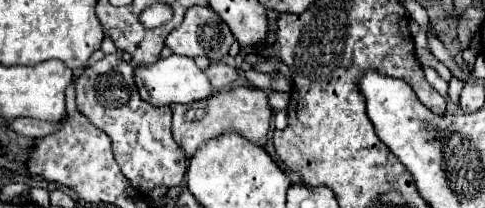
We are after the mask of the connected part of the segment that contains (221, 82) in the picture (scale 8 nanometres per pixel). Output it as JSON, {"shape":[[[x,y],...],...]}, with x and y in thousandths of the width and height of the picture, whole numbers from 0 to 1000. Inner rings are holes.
{"shape":[[[452,293],[435,303],[435,313],[423,332],[423,351],[427,351],[427,370],[431,370],[439,428],[447,428],[447,438],[456,438],[456,428],[480,409],[485,380],[493,370],[493,351],[489,351],[485,322],[464,313],[464,303],[452,303]]]}

